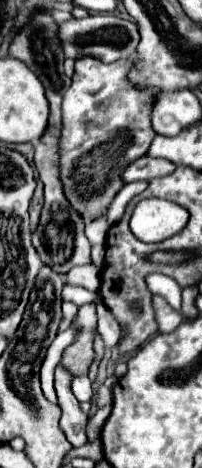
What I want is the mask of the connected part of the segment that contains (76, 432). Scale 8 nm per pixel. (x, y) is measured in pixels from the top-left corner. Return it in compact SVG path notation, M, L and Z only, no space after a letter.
M56 366L56 394L58 394L58 404L62 408L62 420L60 426L70 440L74 448L86 444L86 424L88 424L88 414L80 410L78 400L72 394L72 374L64 366Z

